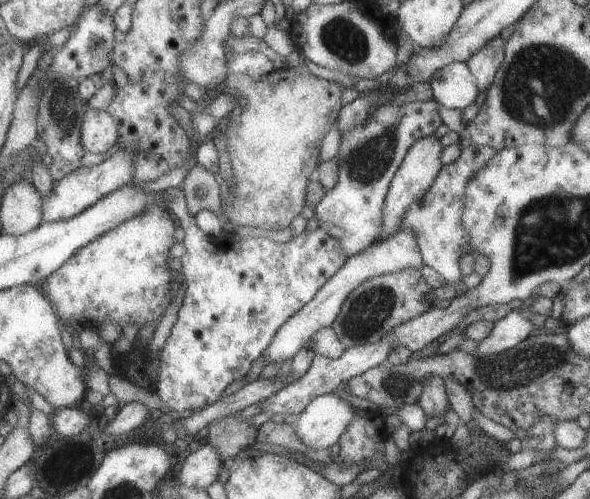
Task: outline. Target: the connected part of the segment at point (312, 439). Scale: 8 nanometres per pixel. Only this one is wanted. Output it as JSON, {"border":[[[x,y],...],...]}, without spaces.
{"border":[[[327,393],[313,398],[292,427],[295,436],[306,448],[329,450],[351,420],[351,404],[337,398],[335,394]]]}

